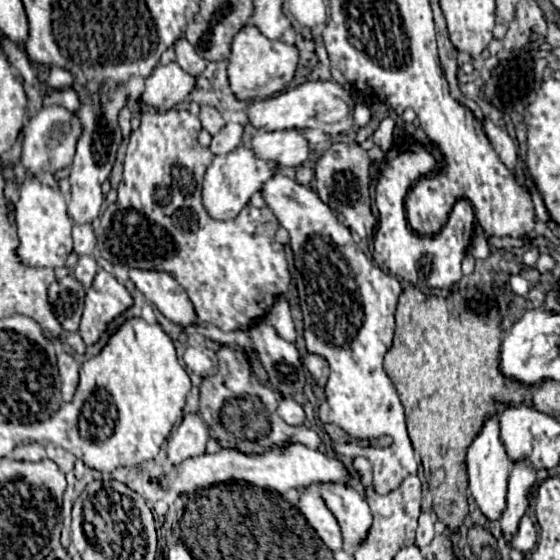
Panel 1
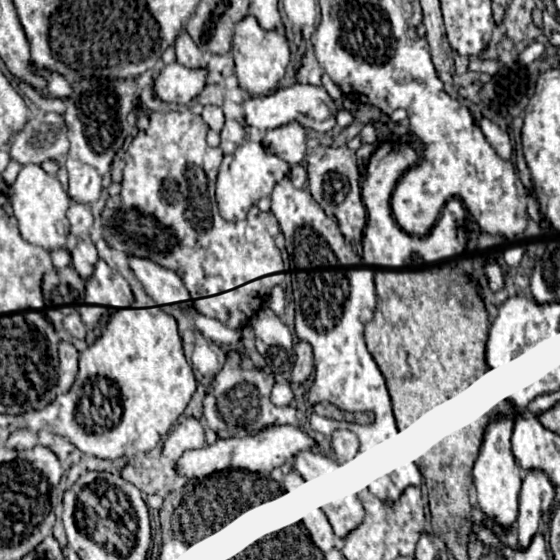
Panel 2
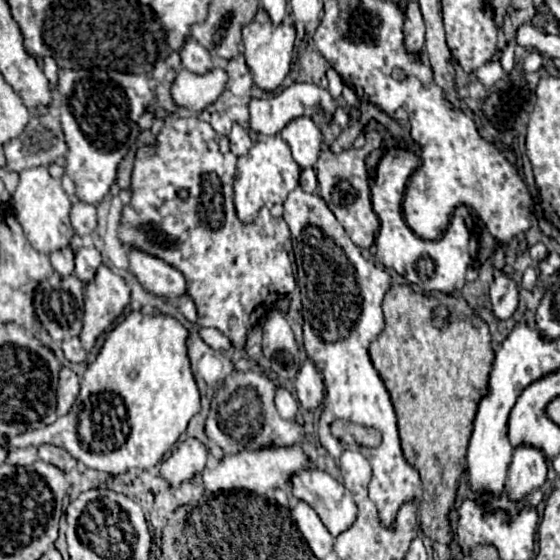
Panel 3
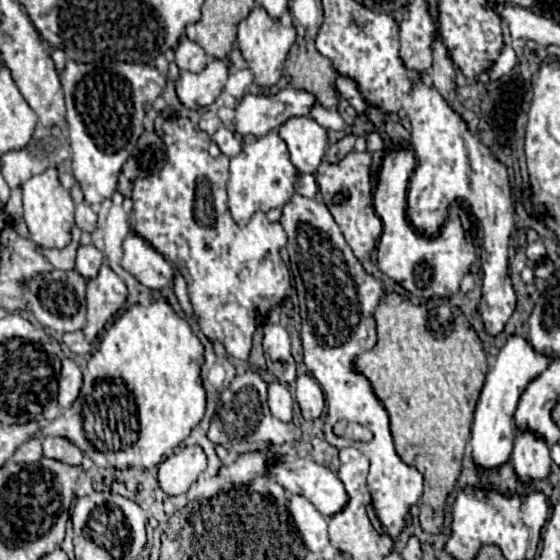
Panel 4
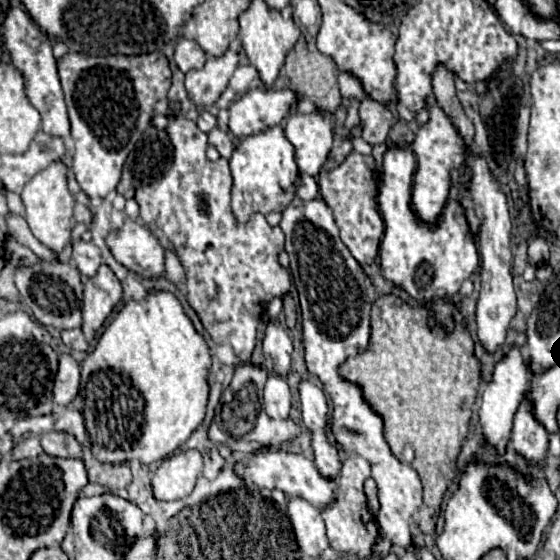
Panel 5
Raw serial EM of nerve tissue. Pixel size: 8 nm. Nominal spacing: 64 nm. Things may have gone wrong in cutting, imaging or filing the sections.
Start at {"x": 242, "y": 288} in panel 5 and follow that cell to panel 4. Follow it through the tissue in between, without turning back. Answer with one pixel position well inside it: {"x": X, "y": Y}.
{"x": 234, "y": 276}

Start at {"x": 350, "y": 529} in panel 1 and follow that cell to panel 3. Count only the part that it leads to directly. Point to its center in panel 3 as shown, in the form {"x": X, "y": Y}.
{"x": 333, "y": 503}

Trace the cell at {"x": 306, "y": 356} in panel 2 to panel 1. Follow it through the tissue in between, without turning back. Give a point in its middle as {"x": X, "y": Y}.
{"x": 315, "y": 365}

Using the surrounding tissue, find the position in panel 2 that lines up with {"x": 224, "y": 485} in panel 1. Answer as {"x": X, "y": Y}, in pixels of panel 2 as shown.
{"x": 221, "y": 475}

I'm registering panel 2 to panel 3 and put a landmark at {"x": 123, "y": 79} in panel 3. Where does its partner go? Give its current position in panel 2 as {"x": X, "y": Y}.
{"x": 121, "y": 76}

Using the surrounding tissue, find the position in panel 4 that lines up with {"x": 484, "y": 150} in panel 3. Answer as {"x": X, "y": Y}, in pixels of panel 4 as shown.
{"x": 482, "y": 145}

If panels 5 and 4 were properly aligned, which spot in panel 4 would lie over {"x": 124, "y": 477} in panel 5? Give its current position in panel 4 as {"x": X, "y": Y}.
{"x": 124, "y": 477}

